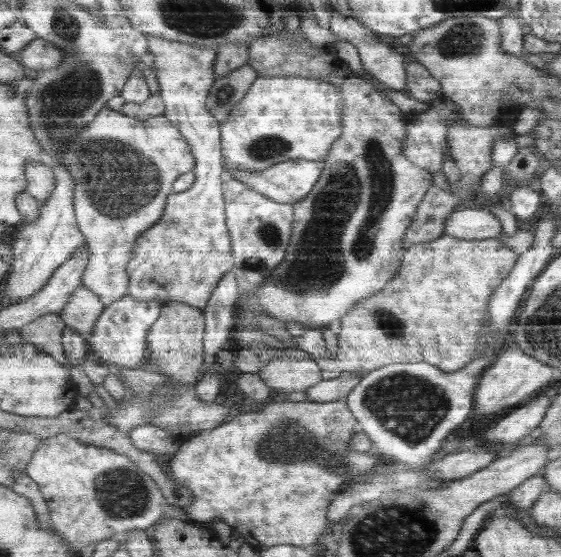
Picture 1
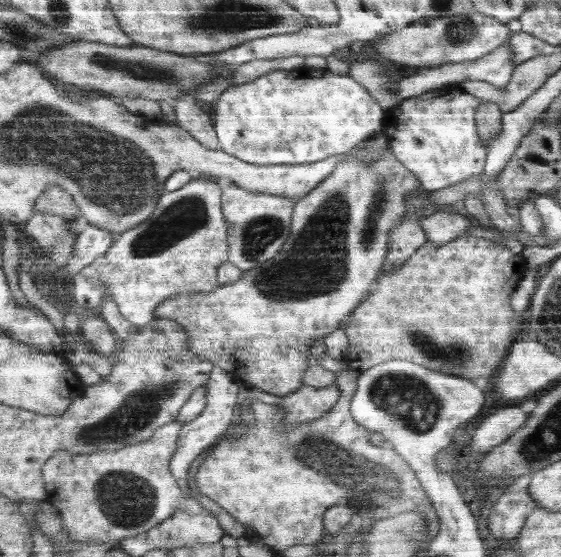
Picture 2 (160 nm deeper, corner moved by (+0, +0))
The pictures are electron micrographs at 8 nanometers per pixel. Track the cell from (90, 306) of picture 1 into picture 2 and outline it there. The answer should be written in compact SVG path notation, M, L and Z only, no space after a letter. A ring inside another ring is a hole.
M102 315L83 318L81 336L94 346L98 353L112 357L118 346L118 338L111 325Z

